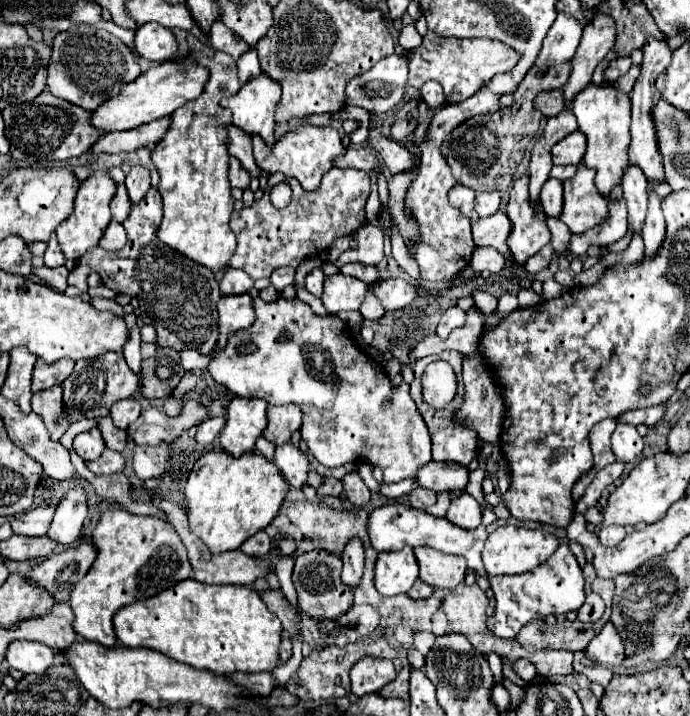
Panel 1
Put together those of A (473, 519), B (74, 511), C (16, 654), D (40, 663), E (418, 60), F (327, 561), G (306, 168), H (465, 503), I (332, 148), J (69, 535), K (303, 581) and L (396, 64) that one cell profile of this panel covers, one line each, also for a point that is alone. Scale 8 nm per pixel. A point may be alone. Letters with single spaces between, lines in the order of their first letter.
A H
B J
C D
E
F K
G I
L

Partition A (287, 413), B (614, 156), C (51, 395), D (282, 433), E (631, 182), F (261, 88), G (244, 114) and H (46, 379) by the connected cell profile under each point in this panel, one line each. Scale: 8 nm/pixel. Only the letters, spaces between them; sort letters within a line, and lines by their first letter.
A D
B
C
E
F G
H

